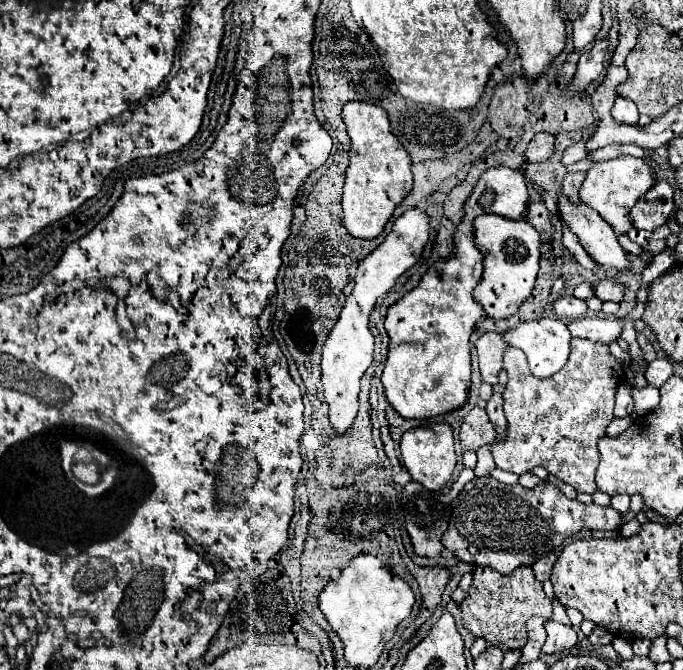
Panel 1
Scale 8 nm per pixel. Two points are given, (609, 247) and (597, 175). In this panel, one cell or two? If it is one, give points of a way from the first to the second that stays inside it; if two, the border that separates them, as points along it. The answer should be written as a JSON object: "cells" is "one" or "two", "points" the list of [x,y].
{"cells":"two","points":[[581,202],[598,211],[618,234]]}

